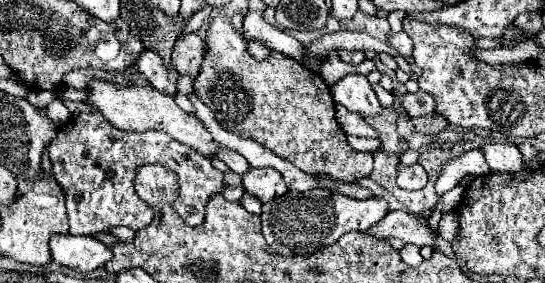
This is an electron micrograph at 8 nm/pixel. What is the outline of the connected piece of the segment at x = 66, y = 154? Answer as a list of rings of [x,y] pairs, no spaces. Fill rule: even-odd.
[[[83,112],[83,114],[73,116],[65,126],[59,128],[55,140],[49,146],[49,154],[51,154],[55,180],[59,182],[59,186],[65,192],[67,214],[69,214],[69,224],[71,224],[69,232],[79,234],[79,236],[91,234],[91,232],[109,232],[109,228],[113,228],[113,226],[127,226],[131,230],[141,230],[149,224],[151,210],[149,210],[149,206],[145,206],[143,200],[139,200],[139,196],[135,194],[135,188],[133,188],[133,178],[141,164],[161,164],[165,168],[171,168],[173,172],[177,172],[179,184],[181,184],[181,196],[175,200],[175,208],[189,226],[199,226],[203,222],[207,200],[215,192],[221,192],[221,186],[223,186],[223,172],[215,170],[207,156],[195,152],[193,148],[189,148],[185,144],[171,140],[163,132],[147,130],[147,132],[139,134],[139,132],[123,132],[119,128],[113,128],[111,124],[107,124],[107,120],[103,120],[101,112],[91,112],[91,114]]]

